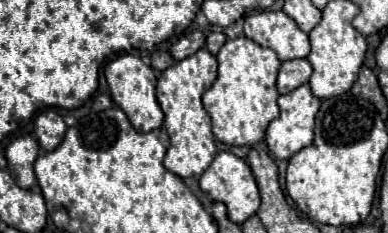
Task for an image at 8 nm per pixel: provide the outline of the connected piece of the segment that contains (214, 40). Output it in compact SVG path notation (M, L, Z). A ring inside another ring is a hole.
M211 31L211 33L207 35L207 49L209 49L213 55L217 55L225 41L227 41L227 35L225 35L225 33L221 33L221 31Z

